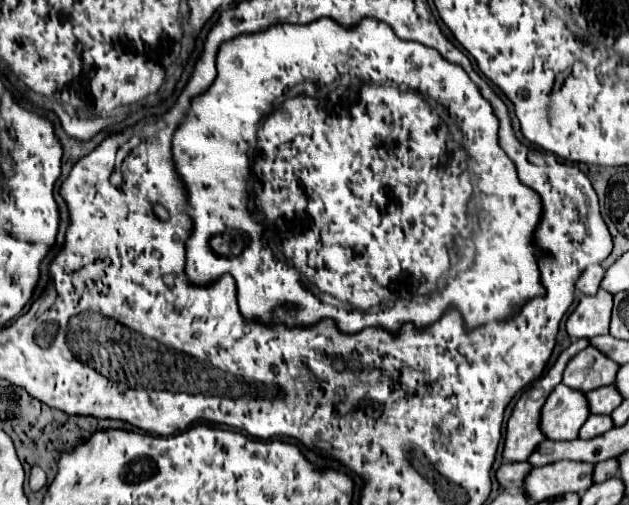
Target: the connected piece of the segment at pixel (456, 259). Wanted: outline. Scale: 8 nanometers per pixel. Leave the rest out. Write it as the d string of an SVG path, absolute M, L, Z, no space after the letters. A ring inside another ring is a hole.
M321 18L321 20L317 20L317 22L311 22L311 24L303 24L303 26L293 26L293 24L277 24L277 26L271 26L269 30L265 30L265 32L257 32L257 34L253 34L253 36L239 36L239 38L235 38L235 40L231 40L229 44L223 44L221 48L219 48L219 54L217 54L217 78L215 78L215 82L211 84L211 88L209 88L209 92L205 92L205 94L201 94L201 96L197 96L197 98L193 98L193 102L191 102L191 110L187 112L187 118L183 120L183 124L177 128L177 132L175 132L175 136L173 136L173 158L175 158L175 166L177 166L177 172L181 174L181 178L185 180L185 184L187 184L187 190L189 190L189 202L191 202L191 214L193 214L193 220L195 220L195 224L193 224L193 236L187 240L187 266L185 266L185 272L187 272L187 280L191 282L191 284L211 284L211 282L215 282L221 274L225 274L225 272L229 272L233 278L235 278L235 282L237 282L237 300L239 300L239 310L241 310L241 314L245 316L245 318L257 318L257 320L261 320L261 322L285 322L287 326L299 326L299 324L313 324L313 322L317 322L317 320L321 320L321 316L325 316L325 318L333 318L335 322L337 322L337 328L341 330L341 332L347 332L347 334L355 334L355 332L359 332L359 330L363 330L363 328L367 328L367 326L383 326L383 328L391 328L391 332L395 332L403 322L407 322L407 320L411 320L411 322L415 322L417 326L429 326L429 324L433 324L441 317L441 314L449 308L449 306L455 306L459 312L461 312L461 316L463 316L463 320L465 320L465 324L469 326L469 328L473 328L473 326L479 326L479 324L487 324L487 322L493 322L493 320L507 320L513 312L515 312L515 308L519 308L527 298L531 298L531 296L539 296L541 292L543 292L543 286L541 286L541 280L539 280L539 266L537 266L537 262L539 262L539 248L537 246L533 246L533 230L535 230L535 226L537 226L537 222L539 222L539 218L541 218L541 200L539 200L539 196L531 190L531 188L527 188L525 184L521 184L519 182L519 178L517 178L517 170L515 170L515 164L505 156L505 152L501 150L501 146L499 146L499 142L497 142L497 116L493 114L493 108L491 108L491 104L481 96L481 92L479 92L479 88L473 84L473 80L467 76L467 72L463 72L463 68L461 66L457 66L457 64L451 64L451 62L447 62L441 54L437 54L433 48L425 48L425 46L421 46L419 42L405 42L405 40L401 40L401 38L397 38L395 36L395 32L385 24L385 22L377 22L377 20L363 20L357 28L341 28L337 22L333 22L331 18ZM341 76L351 76L353 78L353 82L349 82L347 86L339 86L337 90L333 90L331 94L329 94L329 100L325 100L323 102L323 98L309 98L309 96L293 96L293 98L281 98L283 94L285 94L285 90L287 88L293 88L293 86L297 86L297 84L303 84L305 80L313 80L313 82L317 82L317 84L321 84L321 86L325 86L325 84L331 84L331 82L337 82L337 80L341 80ZM425 98L431 98L431 100L435 100L441 108L443 108L443 112L445 114L449 114L451 118L455 118L455 122L457 122L457 126L459 126L459 130L461 132L465 132L467 134L467 156L471 154L471 156L475 156L475 168L473 168L473 176L477 178L477 182L473 182L471 184L471 180L469 180L469 174L467 174L467 166L465 164L461 164L459 161L454 161L453 154L454 151L461 149L461 143L452 139L451 135L445 128L441 128L441 122L439 122L439 118L437 118L437 114L427 106L427 102L425 102ZM261 120L263 120L263 126L261 126L261 130L259 130L259 156L257 156L257 160L254 160L253 152L249 152L249 140L245 140L245 132L249 132L249 124L261 124ZM253 164L253 176L255 176L255 204L257 204L257 218L261 220L261 222L265 222L265 224L269 224L271 228L275 228L275 230L279 230L279 232L275 232L275 234L279 234L279 250L281 250L281 254L287 258L287 260L291 260L293 262L293 266L291 264L287 264L287 260L285 258L281 258L281 256L277 256L271 248L267 248L267 242L265 242L265 238L263 238L263 232L259 232L259 220L255 218L255 210L249 210L249 182L251 182L251 166ZM497 186L501 186L501 192L497 190L497 206L499 206L499 202L501 202L501 232L485 232L485 236L487 236L487 252L477 252L477 256L475 256L475 260L469 260L469 232L461 232L461 228L465 228L465 208L469 208L469 196L473 194L473 190L477 190L477 192L481 192L481 206L483 206L483 210L485 212L491 212L491 208L489 208L489 202L491 202L491 196L487 194L487 188L497 188ZM303 276L319 290L319 292L323 292L323 294L331 294L331 296L335 296L335 298L339 298L339 300L343 300L343 302L349 302L353 308L339 308L339 306L331 306L331 304L325 304L317 294L315 294L315 288L313 286L307 286L305 282L303 282Z

